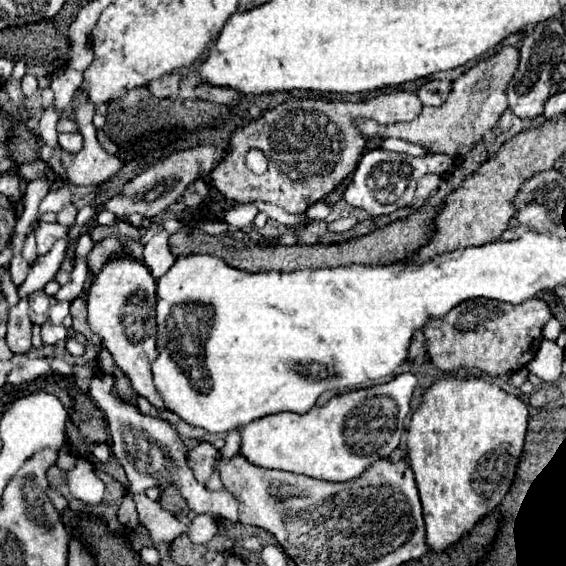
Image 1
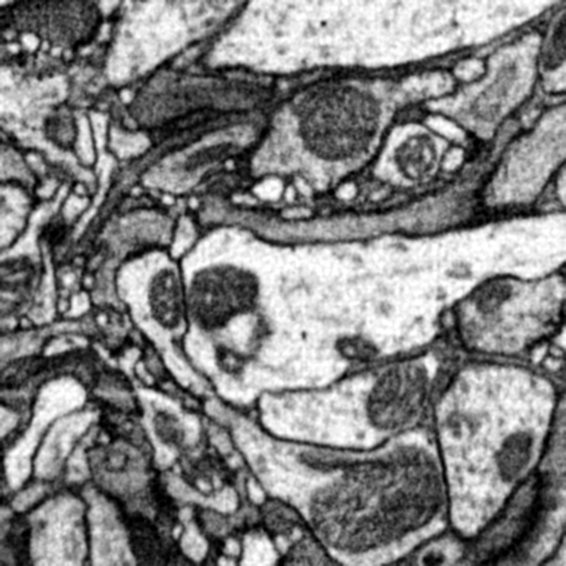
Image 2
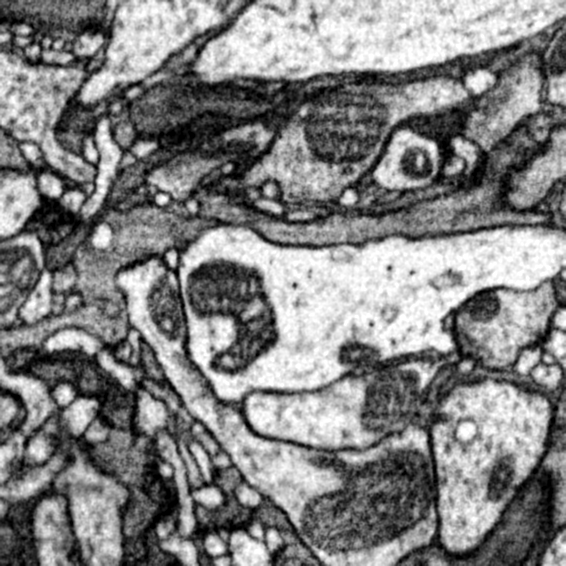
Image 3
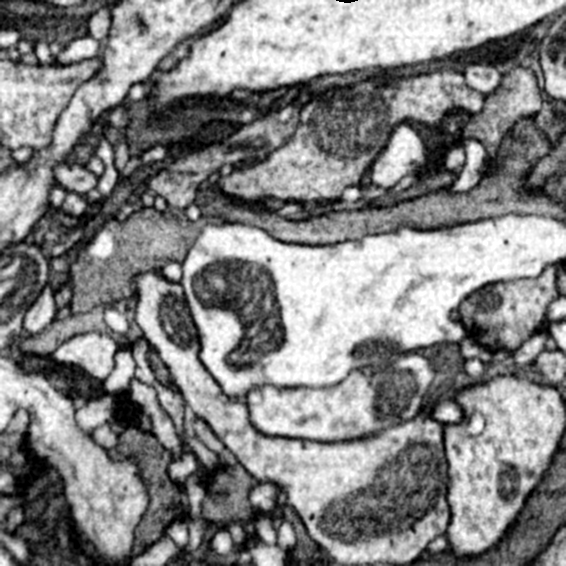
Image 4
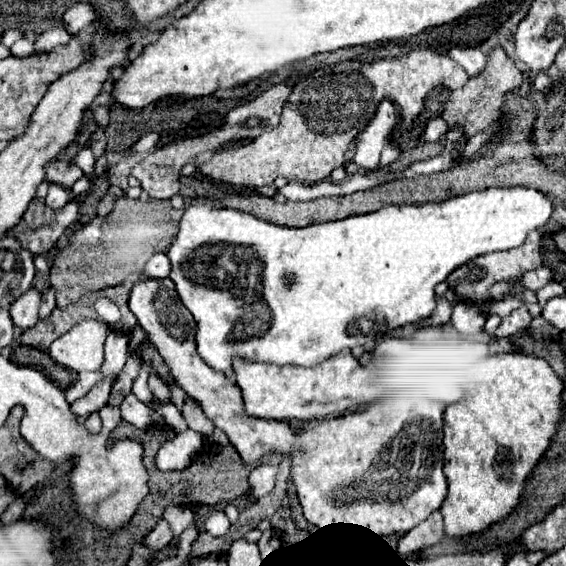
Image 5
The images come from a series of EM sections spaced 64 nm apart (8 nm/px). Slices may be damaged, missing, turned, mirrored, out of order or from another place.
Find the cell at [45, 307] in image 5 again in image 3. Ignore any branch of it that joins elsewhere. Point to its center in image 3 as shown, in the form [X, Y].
[63, 279]

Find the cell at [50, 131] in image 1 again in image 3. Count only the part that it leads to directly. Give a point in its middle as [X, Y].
[89, 148]

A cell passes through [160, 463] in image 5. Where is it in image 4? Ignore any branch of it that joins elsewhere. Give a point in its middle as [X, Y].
[178, 471]

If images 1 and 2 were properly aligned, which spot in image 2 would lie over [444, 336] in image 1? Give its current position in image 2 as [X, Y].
[470, 311]

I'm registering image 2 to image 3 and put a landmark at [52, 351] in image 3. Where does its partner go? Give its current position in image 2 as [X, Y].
[58, 357]

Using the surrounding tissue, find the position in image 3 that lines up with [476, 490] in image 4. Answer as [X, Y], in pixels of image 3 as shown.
[465, 498]

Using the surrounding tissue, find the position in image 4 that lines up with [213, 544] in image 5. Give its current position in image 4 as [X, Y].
[214, 559]

